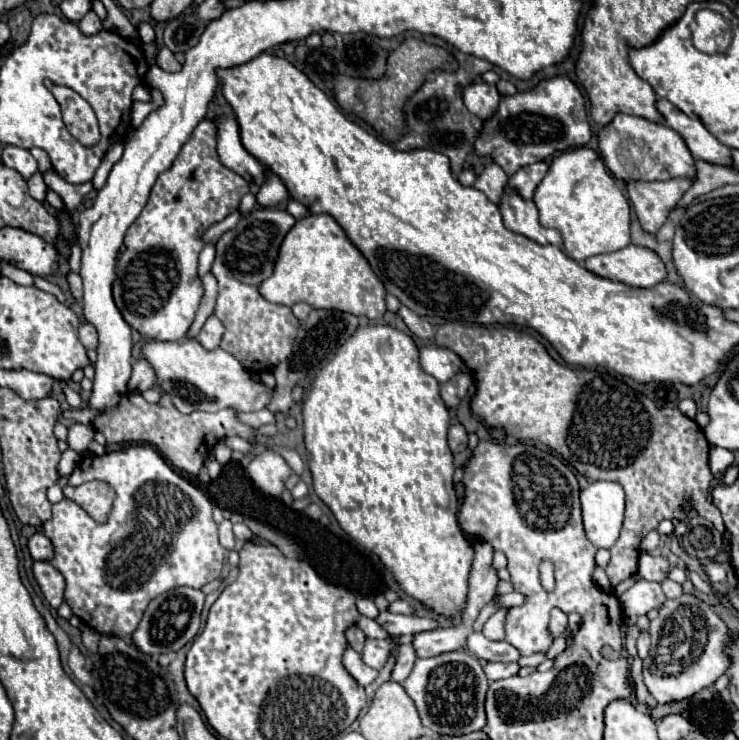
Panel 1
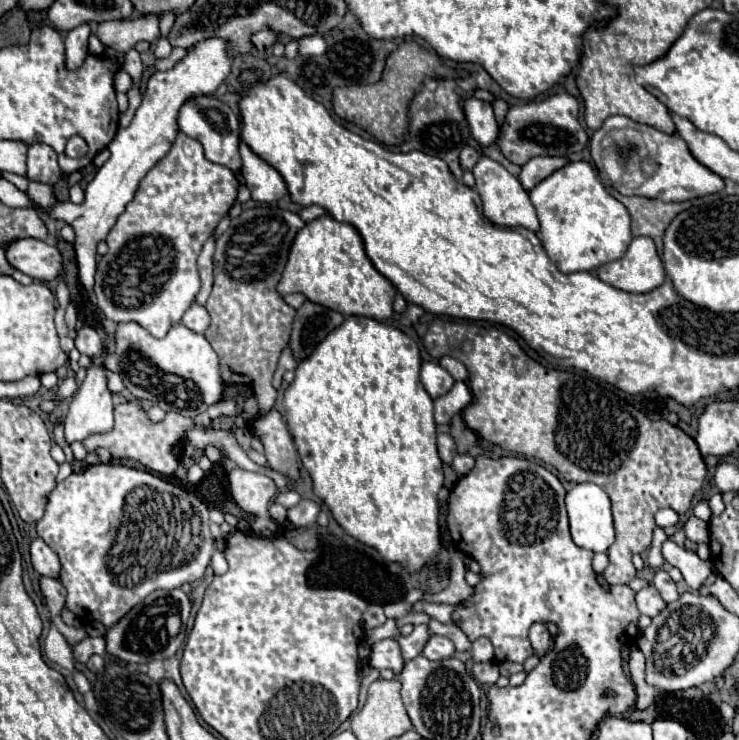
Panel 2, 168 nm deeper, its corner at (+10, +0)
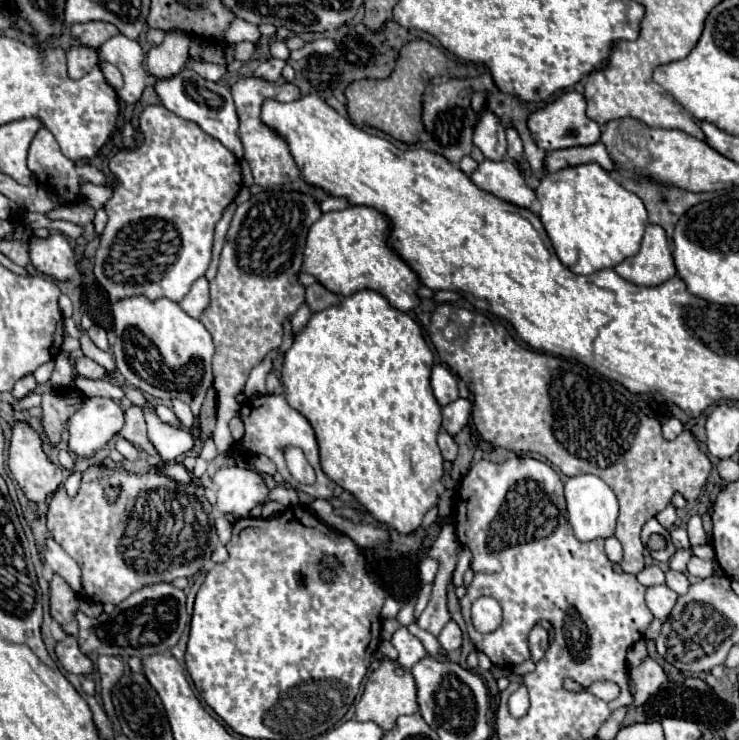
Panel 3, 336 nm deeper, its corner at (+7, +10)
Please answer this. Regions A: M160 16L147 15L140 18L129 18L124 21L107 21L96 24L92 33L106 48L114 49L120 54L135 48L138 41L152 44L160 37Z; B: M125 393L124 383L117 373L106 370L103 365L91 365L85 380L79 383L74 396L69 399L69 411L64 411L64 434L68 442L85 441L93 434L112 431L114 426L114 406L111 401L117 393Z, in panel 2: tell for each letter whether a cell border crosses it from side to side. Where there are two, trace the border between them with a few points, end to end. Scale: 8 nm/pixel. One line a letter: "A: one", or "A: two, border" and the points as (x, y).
A: one
B: two, border (105, 369), (103, 374), (106, 379), (107, 388), (114, 395)

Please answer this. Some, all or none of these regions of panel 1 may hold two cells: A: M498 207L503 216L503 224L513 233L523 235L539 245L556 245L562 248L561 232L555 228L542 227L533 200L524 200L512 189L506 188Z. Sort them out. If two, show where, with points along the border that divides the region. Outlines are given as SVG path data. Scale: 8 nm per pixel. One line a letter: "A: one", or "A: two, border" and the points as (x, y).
A: one

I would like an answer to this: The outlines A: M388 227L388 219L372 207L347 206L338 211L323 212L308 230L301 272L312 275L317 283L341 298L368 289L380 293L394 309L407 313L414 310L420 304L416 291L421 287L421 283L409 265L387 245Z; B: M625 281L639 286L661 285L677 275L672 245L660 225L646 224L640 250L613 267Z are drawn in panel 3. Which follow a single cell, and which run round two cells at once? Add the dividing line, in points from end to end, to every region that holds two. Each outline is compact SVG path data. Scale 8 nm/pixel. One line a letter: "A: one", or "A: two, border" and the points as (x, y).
A: one
B: one

